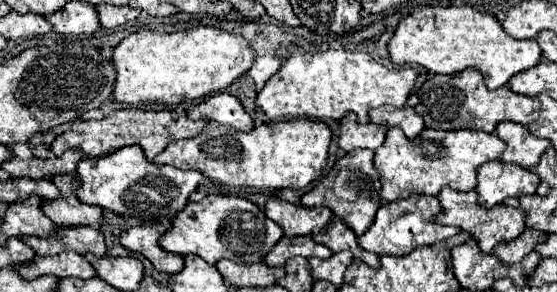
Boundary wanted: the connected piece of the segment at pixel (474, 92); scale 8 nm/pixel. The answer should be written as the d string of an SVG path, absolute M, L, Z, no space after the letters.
M467 69L455 75L439 75L429 73L429 79L419 89L421 103L415 107L419 115L425 119L425 127L431 129L483 129L493 133L501 121L515 121L521 125L529 125L539 119L541 103L537 97L525 97L511 91L507 85L499 89L487 89L483 83L483 75L477 69Z

